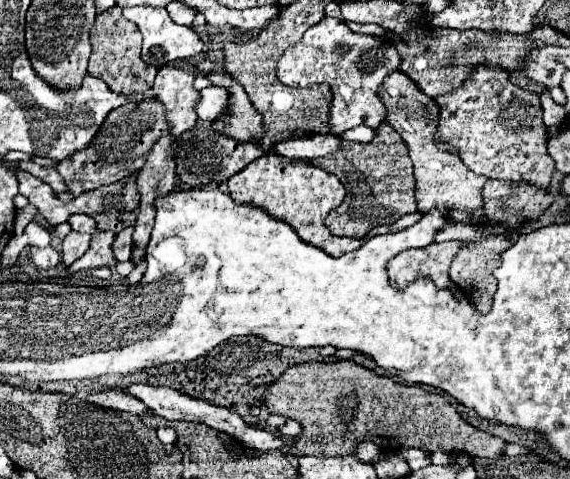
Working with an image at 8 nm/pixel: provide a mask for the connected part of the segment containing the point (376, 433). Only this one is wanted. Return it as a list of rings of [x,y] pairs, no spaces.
[[[352,361],[294,365],[274,385],[270,385],[270,389],[264,393],[264,401],[270,413],[296,419],[302,425],[302,437],[298,437],[294,443],[298,455],[346,457],[352,455],[354,447],[360,441],[374,441],[386,453],[398,451],[402,447],[418,447],[426,453],[434,453],[436,449],[442,449],[446,453],[464,451],[466,455],[474,455],[474,457],[498,459],[500,455],[504,455],[504,449],[508,445],[504,439],[480,431],[468,421],[464,421],[442,395],[428,393],[418,385],[394,383],[390,377],[378,375]]]

